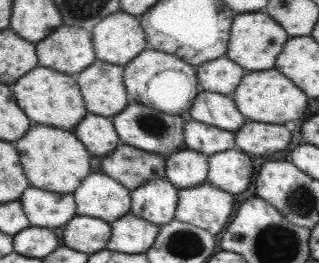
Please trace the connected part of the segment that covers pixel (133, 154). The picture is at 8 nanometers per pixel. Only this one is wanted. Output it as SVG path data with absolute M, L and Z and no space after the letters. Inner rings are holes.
M119 142L100 161L100 169L127 190L133 190L146 181L165 177L165 156L158 157Z

